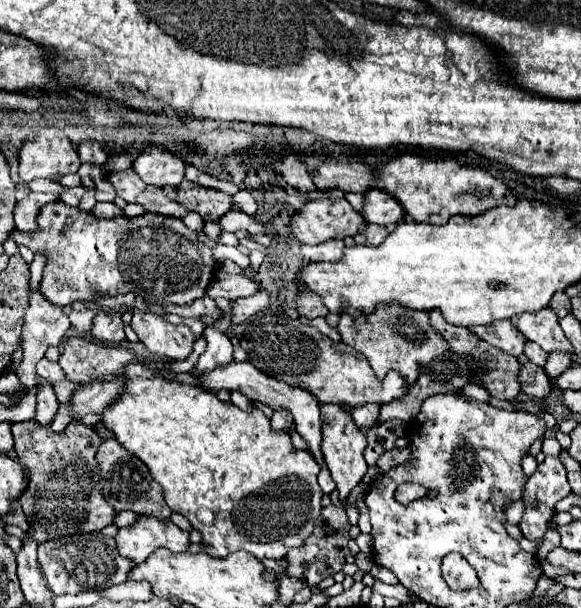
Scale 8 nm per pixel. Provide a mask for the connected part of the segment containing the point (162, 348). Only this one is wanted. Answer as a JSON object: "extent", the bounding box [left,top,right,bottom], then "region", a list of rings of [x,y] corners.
{"extent":[131,312,195,360],"region":[[[135,312],[131,328],[155,356],[169,360],[185,360],[193,352],[195,334],[187,326],[173,326],[165,318],[151,312]]]}

